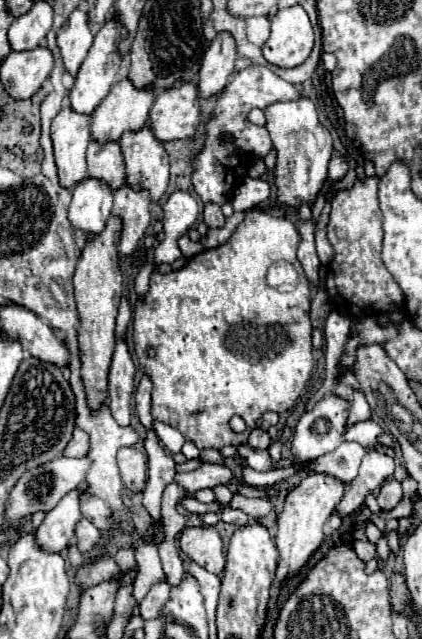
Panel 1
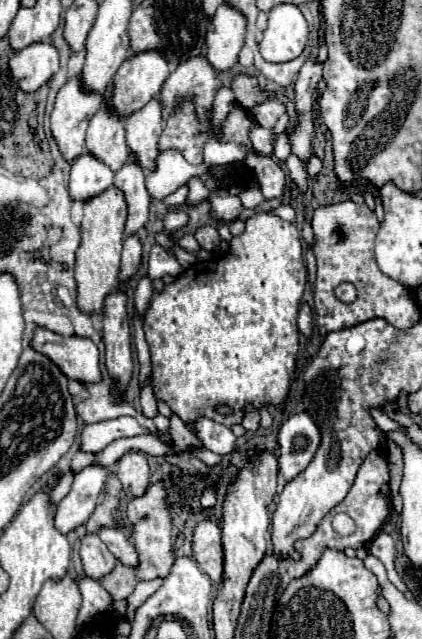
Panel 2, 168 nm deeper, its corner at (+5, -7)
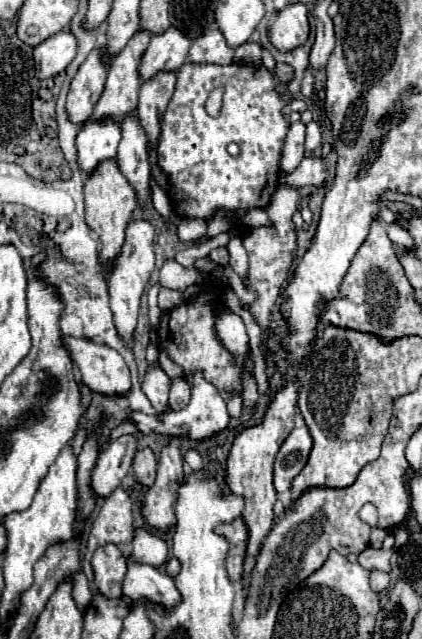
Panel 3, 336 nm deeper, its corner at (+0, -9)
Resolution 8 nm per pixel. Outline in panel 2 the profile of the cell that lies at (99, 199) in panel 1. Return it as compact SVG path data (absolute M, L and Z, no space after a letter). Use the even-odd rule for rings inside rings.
M90 152L78 156L70 170L70 196L74 200L88 200L108 186L112 186L114 172Z

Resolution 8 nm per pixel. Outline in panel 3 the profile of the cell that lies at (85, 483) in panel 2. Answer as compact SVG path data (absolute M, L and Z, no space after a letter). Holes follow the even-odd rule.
M121 436L105 452L99 454L89 484L95 498L109 498L113 490L121 484L123 476L131 468L135 446L137 442L133 436Z

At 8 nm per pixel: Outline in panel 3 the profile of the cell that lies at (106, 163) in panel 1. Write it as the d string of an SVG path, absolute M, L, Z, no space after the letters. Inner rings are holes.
M137 32L129 44L113 58L111 66L109 66L109 76L107 76L107 84L105 90L93 110L93 120L105 120L105 118L113 118L117 124L121 124L127 116L133 116L133 110L137 108L137 96L139 96L139 88L141 88L141 78L139 78L139 60L147 48L151 40L151 34L145 32Z

